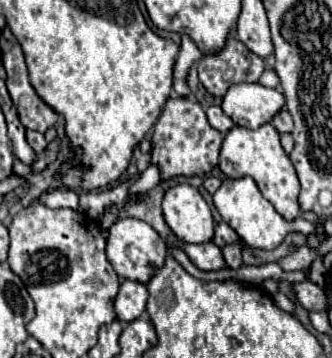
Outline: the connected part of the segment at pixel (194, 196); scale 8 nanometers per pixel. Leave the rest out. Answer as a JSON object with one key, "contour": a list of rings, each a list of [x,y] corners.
{"contour":[[[187,185],[169,187],[163,195],[163,215],[167,225],[183,243],[205,243],[213,239],[213,215],[203,195]]]}

